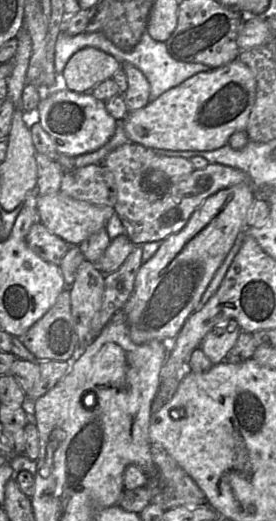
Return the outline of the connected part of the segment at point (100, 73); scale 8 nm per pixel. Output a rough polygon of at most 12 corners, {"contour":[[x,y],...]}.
{"contour":[[87,47],[72,55],[59,80],[87,93],[121,67]]}

